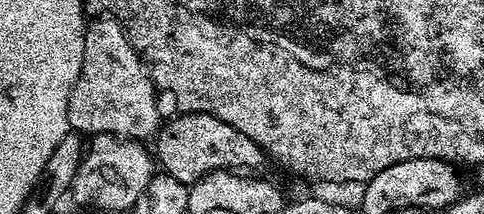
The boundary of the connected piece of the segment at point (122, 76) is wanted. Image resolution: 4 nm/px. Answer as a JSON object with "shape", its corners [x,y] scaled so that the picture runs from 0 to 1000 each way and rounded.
{"shape":[[[194,79],[180,103],[174,173],[174,304],[165,304],[165,360],[157,360],[157,397],[149,416],[140,565],[147,617],[167,621],[178,640],[196,631],[242,631],[246,650],[310,659],[326,626],[326,458],[318,383],[302,332],[302,299],[269,206],[260,168],[260,131],[233,79]]]}

